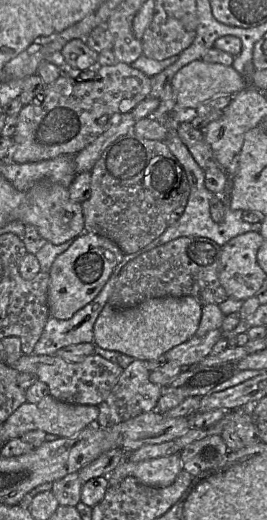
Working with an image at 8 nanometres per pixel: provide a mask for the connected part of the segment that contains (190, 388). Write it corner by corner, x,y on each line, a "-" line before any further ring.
231,362
215,365
203,366
199,363
188,368
183,368
182,372
163,389
163,393
174,393
177,396
205,396
218,384
228,380
238,370

